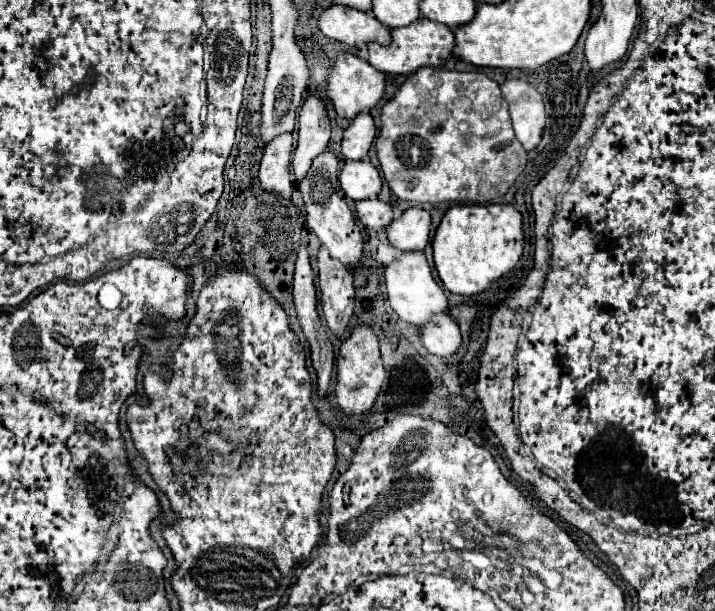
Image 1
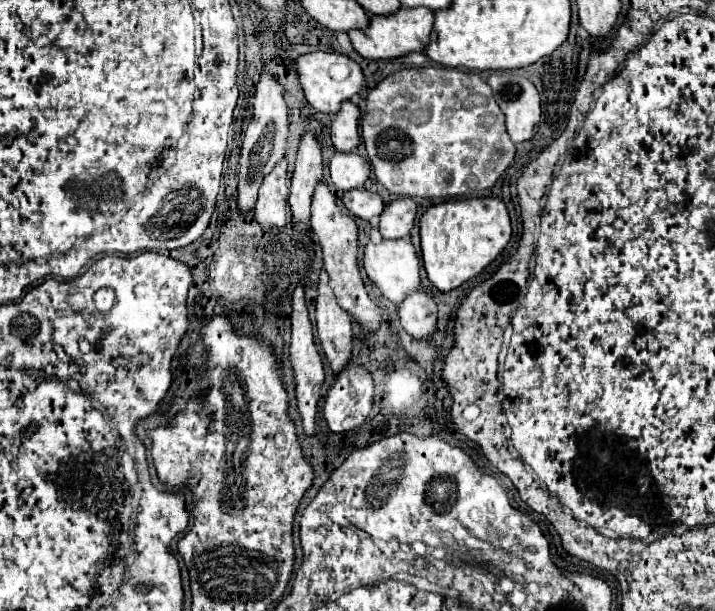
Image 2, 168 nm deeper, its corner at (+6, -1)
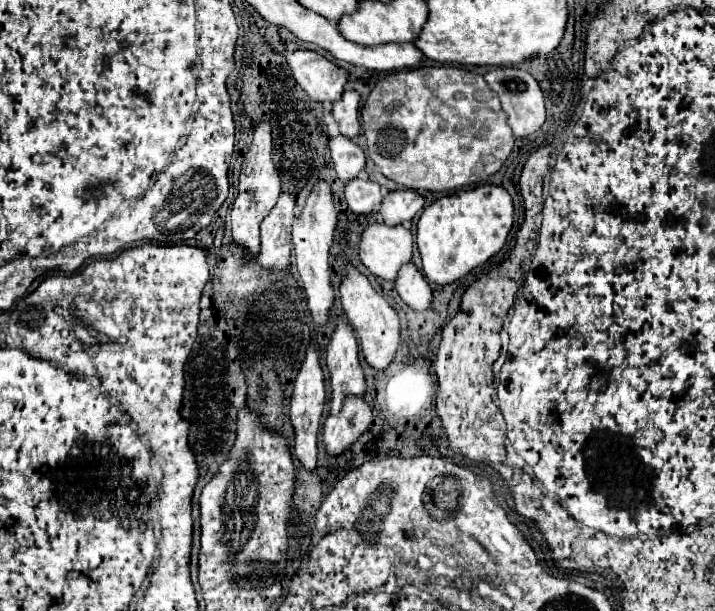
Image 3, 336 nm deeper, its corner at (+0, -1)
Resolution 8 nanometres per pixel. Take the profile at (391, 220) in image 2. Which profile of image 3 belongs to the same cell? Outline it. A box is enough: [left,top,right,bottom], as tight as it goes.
[380,190,424,226]

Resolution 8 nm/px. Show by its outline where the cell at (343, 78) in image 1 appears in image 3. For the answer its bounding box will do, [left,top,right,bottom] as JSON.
[286,50,348,102]

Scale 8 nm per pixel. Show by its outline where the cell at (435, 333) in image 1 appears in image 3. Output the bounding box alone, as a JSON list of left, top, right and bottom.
[396,264,432,312]

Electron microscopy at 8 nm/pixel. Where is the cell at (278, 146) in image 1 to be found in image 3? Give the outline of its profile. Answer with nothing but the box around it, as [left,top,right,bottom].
[260,192,294,270]

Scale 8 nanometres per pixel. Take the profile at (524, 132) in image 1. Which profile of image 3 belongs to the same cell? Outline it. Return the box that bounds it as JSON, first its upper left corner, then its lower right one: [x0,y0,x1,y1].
[484,66,546,138]

